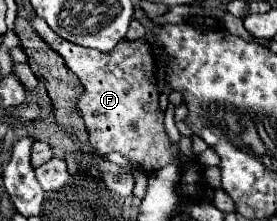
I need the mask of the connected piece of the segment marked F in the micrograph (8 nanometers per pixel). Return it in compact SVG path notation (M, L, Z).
M32 17L32 29L38 37L50 45L66 63L66 67L82 81L84 93L80 95L80 115L86 123L90 143L100 155L112 151L122 153L124 157L142 165L142 171L158 171L164 165L174 161L178 147L168 141L164 131L164 113L158 109L158 85L156 85L156 61L152 47L146 39L128 41L122 39L114 53L102 55L96 49L78 47L76 43L66 43L62 37L54 35L44 19Z

